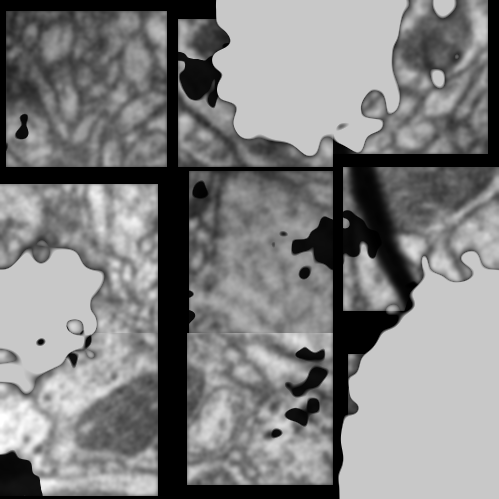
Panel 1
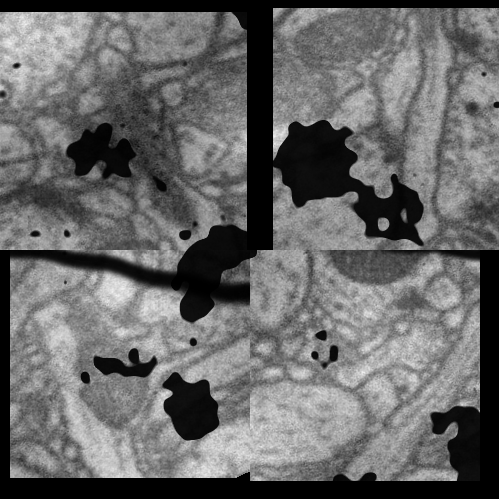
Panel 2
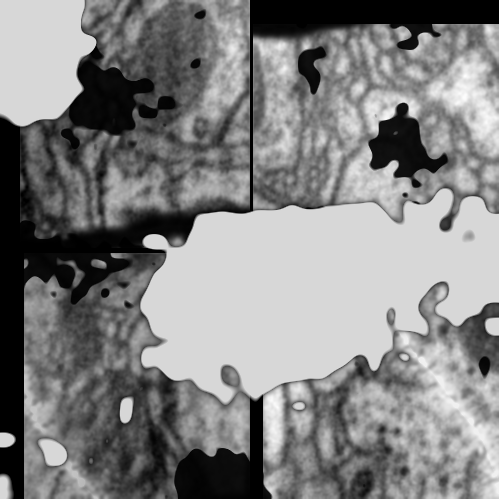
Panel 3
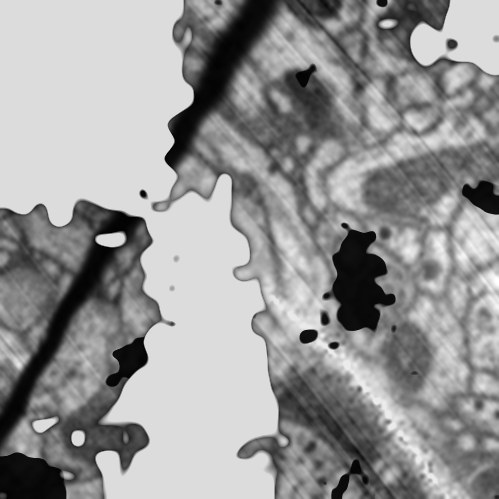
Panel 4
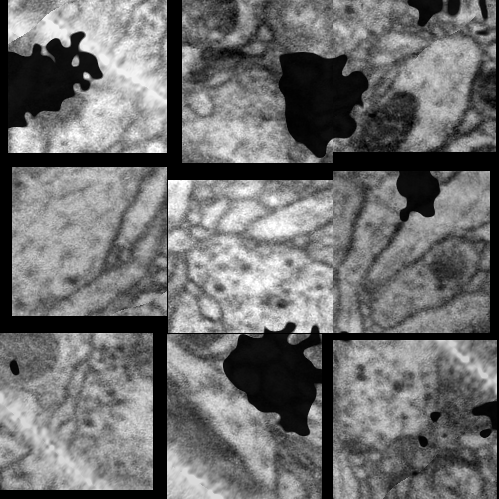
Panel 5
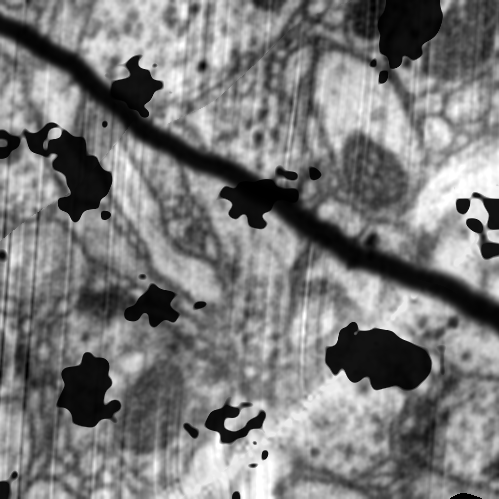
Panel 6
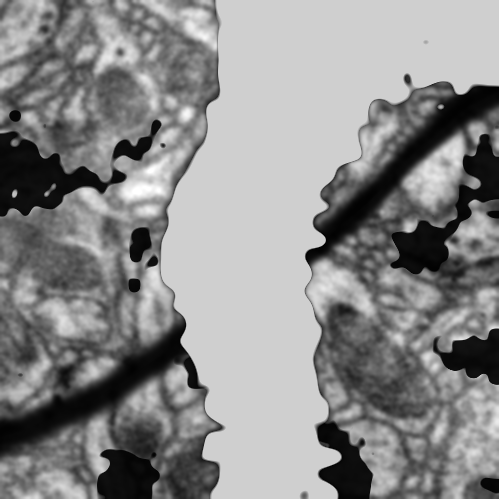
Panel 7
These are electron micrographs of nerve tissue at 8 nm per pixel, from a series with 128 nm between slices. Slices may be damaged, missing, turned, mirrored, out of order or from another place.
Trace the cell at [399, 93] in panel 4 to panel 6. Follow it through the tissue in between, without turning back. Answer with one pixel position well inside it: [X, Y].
[472, 103]

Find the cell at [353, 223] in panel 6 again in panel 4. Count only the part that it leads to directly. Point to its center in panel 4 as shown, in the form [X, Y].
[328, 152]

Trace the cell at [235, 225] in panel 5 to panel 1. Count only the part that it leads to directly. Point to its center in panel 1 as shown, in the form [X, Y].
[138, 67]

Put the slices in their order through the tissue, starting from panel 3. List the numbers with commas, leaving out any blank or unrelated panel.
3, 2, 7, 1, 4, 5, 6

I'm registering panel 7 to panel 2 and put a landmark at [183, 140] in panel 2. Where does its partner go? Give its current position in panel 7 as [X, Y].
[324, 356]

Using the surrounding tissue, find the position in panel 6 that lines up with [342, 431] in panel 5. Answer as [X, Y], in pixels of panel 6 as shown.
[357, 493]

